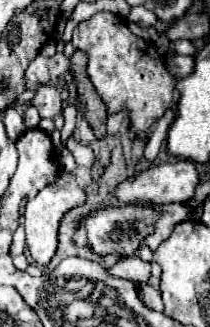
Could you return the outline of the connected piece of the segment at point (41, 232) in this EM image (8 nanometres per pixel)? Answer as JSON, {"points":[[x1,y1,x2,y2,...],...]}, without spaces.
{"points":[[71,173,59,175,59,179,55,183,47,185,43,191,39,191,39,195,29,199,27,209,25,209,27,249,29,249,31,257,39,265,47,265,51,261,51,257,55,255,55,249,57,249,57,225,59,225,59,219,63,217,63,213,77,207,77,205,81,205,83,201,85,201,85,191,77,185,75,175,71,175]]}

